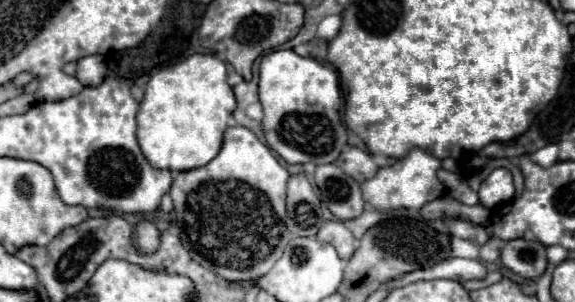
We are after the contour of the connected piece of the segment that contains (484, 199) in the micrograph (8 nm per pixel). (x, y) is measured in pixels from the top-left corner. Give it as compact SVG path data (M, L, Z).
M495 168L479 188L479 202L485 208L497 208L509 202L513 194L515 194L515 186L511 172L507 168Z

